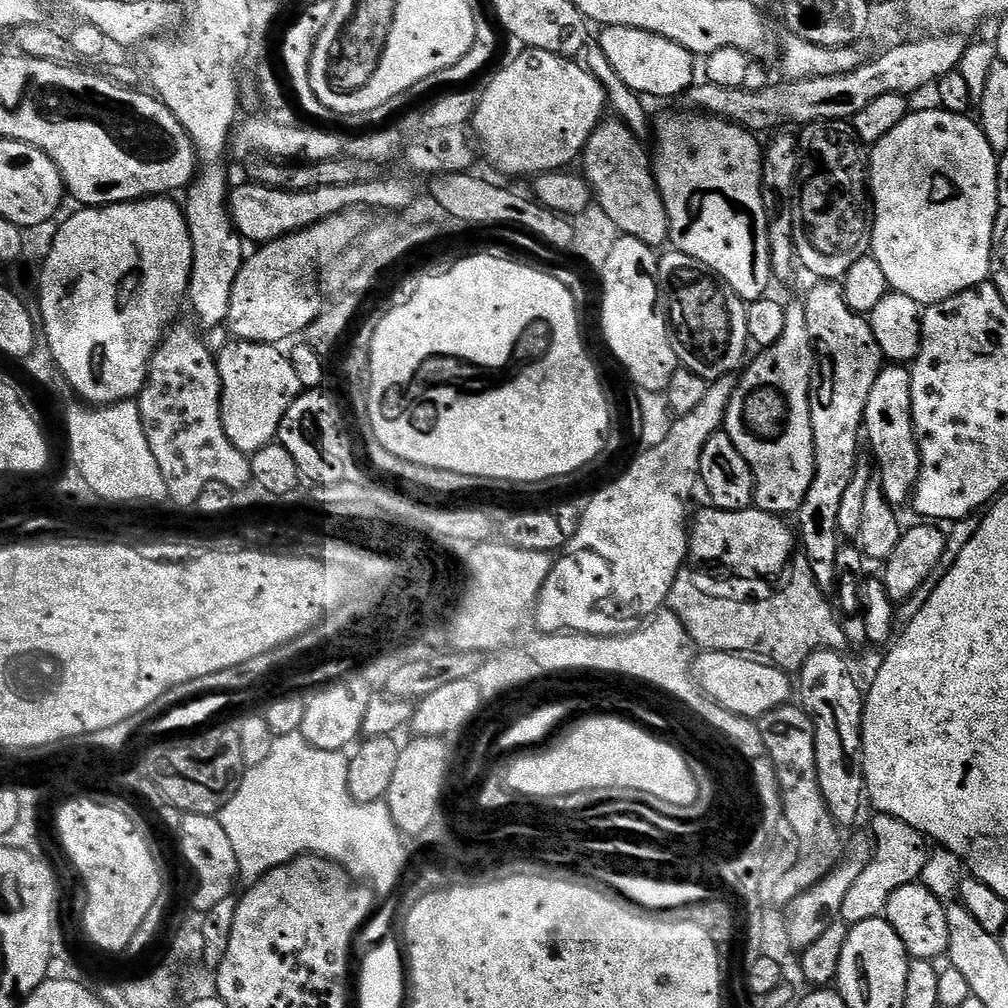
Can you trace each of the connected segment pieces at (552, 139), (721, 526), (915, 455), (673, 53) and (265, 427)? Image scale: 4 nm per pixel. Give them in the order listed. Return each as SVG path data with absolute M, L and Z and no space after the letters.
M546 50L521 52L517 60L510 61L488 85L483 85L481 101L470 128L483 155L484 152L488 155L488 160L494 167L501 168L512 176L532 178L537 174L567 169L571 165L568 163L583 153L590 134L594 134L594 130L605 119L604 110L606 112L609 107L609 101L602 82L588 72L584 64Z
M707 506L690 524L688 551L691 559L700 564L721 564L736 576L776 576L789 567L793 559L792 547L798 540L788 529L783 515L763 512L761 508L743 508L727 512L715 506Z
M889 363L881 367L866 402L862 432L866 444L872 447L871 459L886 498L894 506L901 506L907 500L909 503L920 477L920 442L912 417L912 373L905 365Z
M604 26L599 29L598 39L607 61L615 73L626 82L630 90L641 97L680 96L692 88L698 76L698 60L686 46L680 46L662 34L638 30L630 26Z
M233 339L218 354L216 369L220 371L220 385L222 386L222 422L226 436L238 450L246 454L253 454L273 443L280 435L280 423L286 418L286 410L300 396L302 387L294 372L289 357L275 344L258 344L254 341Z

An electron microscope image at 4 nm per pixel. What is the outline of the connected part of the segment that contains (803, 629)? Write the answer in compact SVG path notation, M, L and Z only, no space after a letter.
M797 555L791 561L791 572L792 581L769 600L727 600L724 596L711 596L686 574L680 574L673 582L666 604L684 623L699 649L705 652L738 652L763 658L792 674L803 667L812 652L843 649L848 639L833 601L821 590L818 582L814 582L814 574L810 574L807 556Z

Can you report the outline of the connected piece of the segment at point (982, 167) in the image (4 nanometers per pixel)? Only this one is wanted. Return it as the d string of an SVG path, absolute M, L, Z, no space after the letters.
M945 110L912 112L905 120L898 122L898 126L894 126L894 130L886 134L886 138L878 141L870 152L870 199L874 209L870 255L876 259L878 266L882 266L882 274L886 274L886 282L891 291L906 294L922 306L937 304L985 283L992 270L992 235L996 225L996 203L998 202L998 182L996 181L998 156L992 151L990 142L985 138L979 123L973 117L971 120L970 117L971 115L968 114L960 115Z

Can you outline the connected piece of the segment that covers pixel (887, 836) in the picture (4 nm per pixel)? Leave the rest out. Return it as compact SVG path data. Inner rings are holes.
M873 815L872 828L872 861L866 870L850 886L846 898L842 901L840 919L851 926L863 920L875 920L883 913L884 908L890 902L890 894L907 884L917 883L923 874L923 867L926 866L929 856L929 845L926 837L914 826L906 826L893 816ZM925 844L925 845L924 845Z

